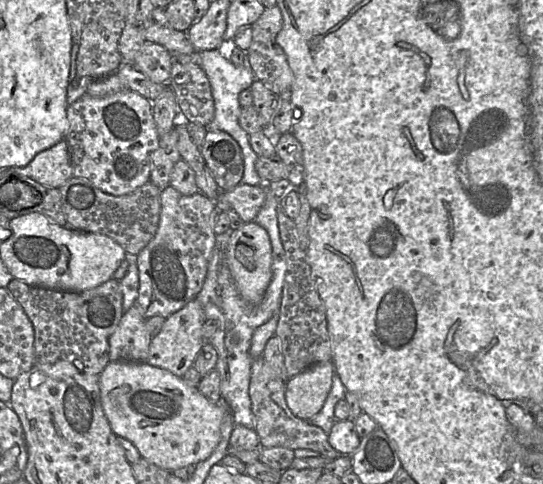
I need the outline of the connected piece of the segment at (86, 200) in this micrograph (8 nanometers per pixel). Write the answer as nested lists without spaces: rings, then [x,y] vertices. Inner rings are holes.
[[[74,176],[68,179],[59,189],[66,220],[73,229],[106,235],[119,243],[126,252],[134,255],[138,255],[153,239],[157,232],[161,213],[161,191],[163,189],[158,188],[151,181],[121,196],[105,193],[88,179]]]

